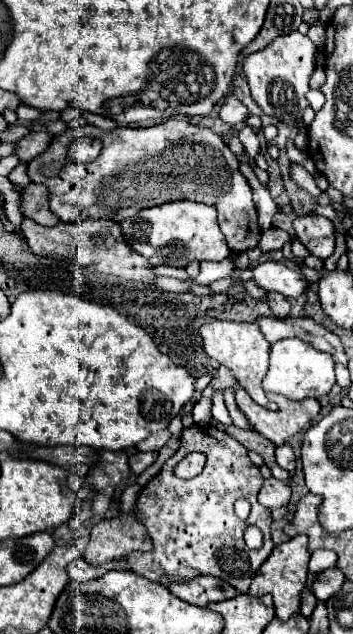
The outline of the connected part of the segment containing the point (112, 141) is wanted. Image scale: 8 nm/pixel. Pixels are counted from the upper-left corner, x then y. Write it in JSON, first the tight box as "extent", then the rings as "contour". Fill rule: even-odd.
{"extent":[27,118,261,252],"contour":[[[169,118],[167,122],[149,128],[117,126],[111,132],[103,132],[93,124],[87,124],[87,136],[103,140],[103,152],[93,162],[77,164],[67,156],[75,134],[73,130],[65,130],[63,134],[53,136],[47,150],[33,158],[27,166],[31,182],[41,182],[49,188],[51,212],[61,222],[123,222],[149,206],[175,200],[195,200],[217,208],[219,226],[231,252],[245,252],[257,246],[261,230],[257,224],[251,188],[239,172],[235,154],[225,146],[219,134],[203,126],[193,126],[185,120]],[[47,162],[63,164],[57,178],[45,178],[41,174],[41,168]]]}

